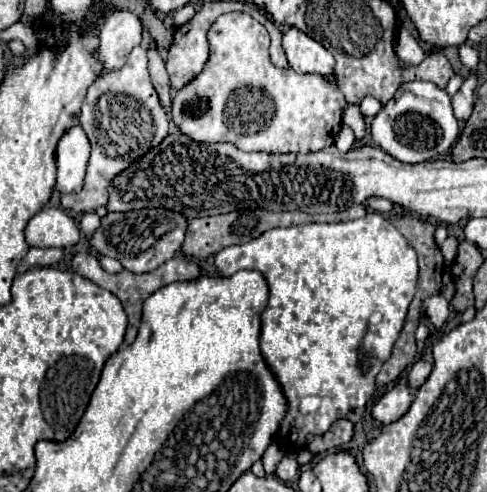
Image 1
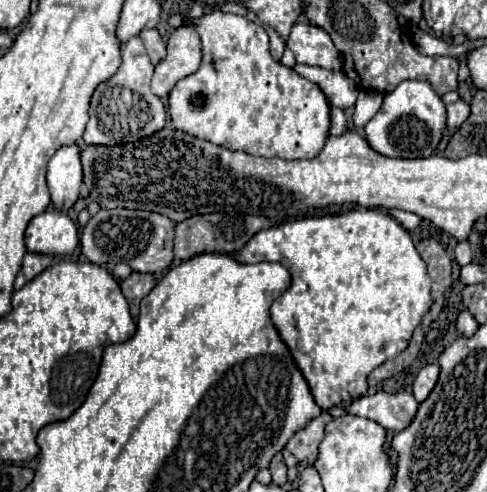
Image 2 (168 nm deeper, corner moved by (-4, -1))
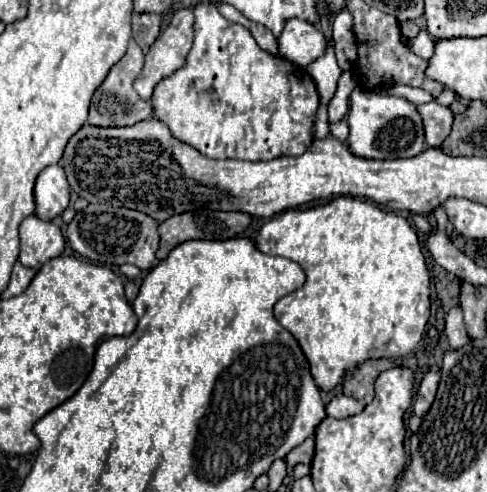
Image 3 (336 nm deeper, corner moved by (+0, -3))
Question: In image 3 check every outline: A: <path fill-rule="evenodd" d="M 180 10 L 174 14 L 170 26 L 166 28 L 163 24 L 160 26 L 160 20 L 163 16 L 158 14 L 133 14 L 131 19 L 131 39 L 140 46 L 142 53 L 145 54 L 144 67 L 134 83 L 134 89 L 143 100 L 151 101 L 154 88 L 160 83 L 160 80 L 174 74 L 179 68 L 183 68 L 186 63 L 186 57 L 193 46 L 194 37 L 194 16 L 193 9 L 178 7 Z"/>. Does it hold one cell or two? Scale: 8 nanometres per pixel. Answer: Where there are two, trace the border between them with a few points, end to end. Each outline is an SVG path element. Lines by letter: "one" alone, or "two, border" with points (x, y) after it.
A: two, border (162, 27), (154, 41), (147, 54)

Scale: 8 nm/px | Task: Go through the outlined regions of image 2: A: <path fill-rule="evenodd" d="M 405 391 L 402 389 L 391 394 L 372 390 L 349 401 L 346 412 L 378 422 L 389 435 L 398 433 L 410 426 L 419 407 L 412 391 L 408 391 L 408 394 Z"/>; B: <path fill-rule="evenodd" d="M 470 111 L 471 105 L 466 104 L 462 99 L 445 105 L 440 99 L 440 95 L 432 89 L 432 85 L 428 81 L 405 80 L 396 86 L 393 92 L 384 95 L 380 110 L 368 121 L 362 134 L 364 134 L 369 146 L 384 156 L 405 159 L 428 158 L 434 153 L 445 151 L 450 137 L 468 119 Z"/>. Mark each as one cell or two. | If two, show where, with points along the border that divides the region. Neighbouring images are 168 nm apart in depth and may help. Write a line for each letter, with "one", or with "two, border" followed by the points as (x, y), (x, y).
A: one
B: two, border (446, 105), (446, 127), (438, 143), (438, 151)

